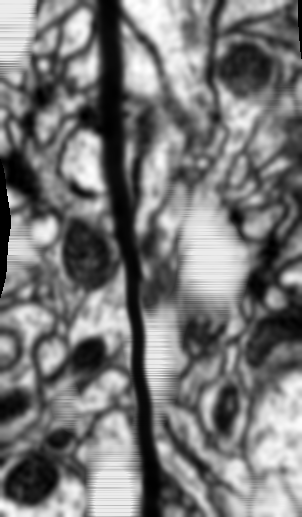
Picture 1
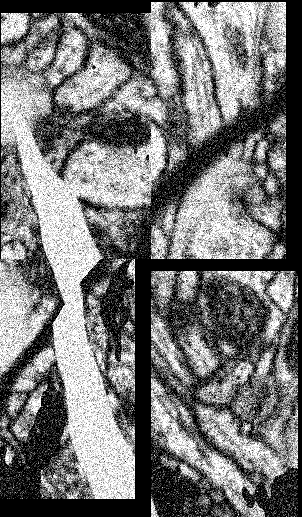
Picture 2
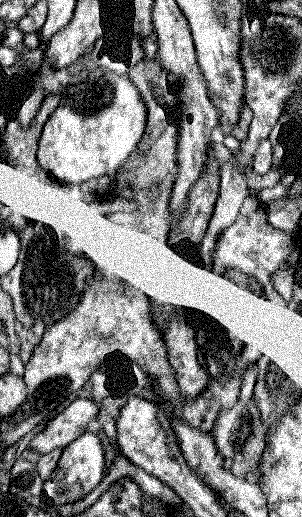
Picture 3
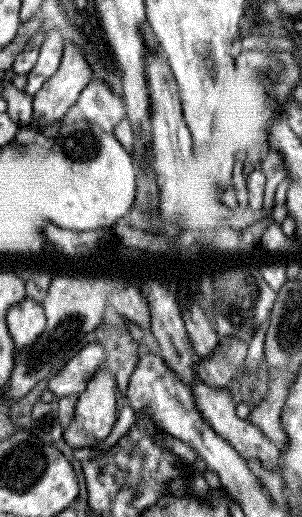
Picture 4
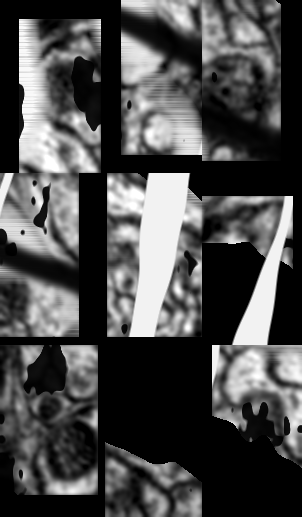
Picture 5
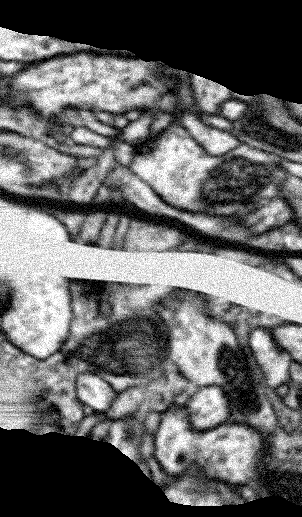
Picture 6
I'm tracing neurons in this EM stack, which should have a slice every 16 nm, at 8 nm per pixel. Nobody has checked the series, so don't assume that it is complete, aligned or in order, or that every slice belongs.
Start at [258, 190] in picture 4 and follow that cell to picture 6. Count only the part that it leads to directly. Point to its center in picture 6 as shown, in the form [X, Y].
[82, 135]

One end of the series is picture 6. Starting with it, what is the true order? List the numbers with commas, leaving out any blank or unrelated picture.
6, 4, 2, 5, 3, 1

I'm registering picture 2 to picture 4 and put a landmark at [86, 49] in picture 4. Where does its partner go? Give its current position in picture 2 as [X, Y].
[122, 50]

